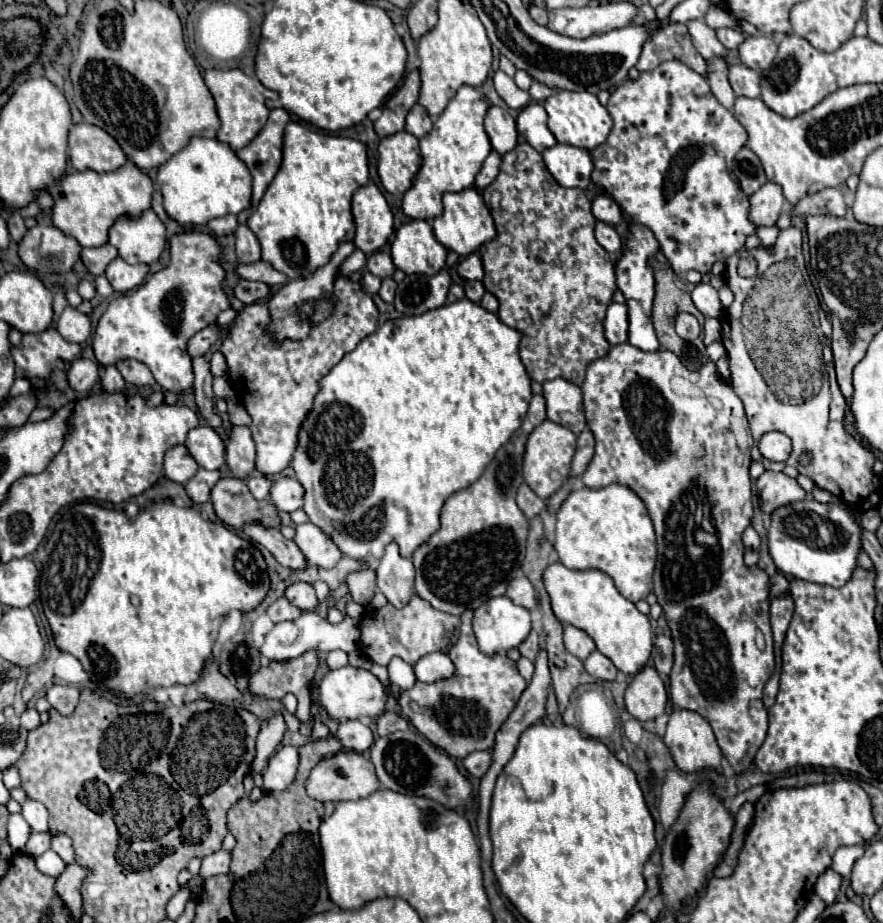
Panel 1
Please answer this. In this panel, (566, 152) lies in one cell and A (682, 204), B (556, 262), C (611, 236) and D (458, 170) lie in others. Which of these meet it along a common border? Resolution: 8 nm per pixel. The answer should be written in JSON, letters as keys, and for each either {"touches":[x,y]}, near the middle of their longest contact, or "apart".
{"A":{"touches":[591,167]},"B":{"touches":[554,176]},"C":"apart","D":"apart"}

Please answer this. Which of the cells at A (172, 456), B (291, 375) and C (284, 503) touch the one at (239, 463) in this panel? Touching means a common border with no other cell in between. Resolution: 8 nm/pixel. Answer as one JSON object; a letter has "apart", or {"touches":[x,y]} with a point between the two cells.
{"A":"apart","B":{"touches":[255,447]},"C":"apart"}

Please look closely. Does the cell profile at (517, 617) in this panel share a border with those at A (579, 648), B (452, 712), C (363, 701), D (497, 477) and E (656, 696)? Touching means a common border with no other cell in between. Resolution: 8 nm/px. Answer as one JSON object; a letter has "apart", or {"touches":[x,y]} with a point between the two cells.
{"A":"apart","B":{"touches":[477,641]},"C":"apart","D":{"touches":[489,599]},"E":"apart"}

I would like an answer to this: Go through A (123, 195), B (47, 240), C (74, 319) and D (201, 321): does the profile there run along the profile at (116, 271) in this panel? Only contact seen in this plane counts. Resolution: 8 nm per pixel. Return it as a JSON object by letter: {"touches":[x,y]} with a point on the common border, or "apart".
{"A":"apart","B":"apart","C":"apart","D":{"touches":[135,287]}}

